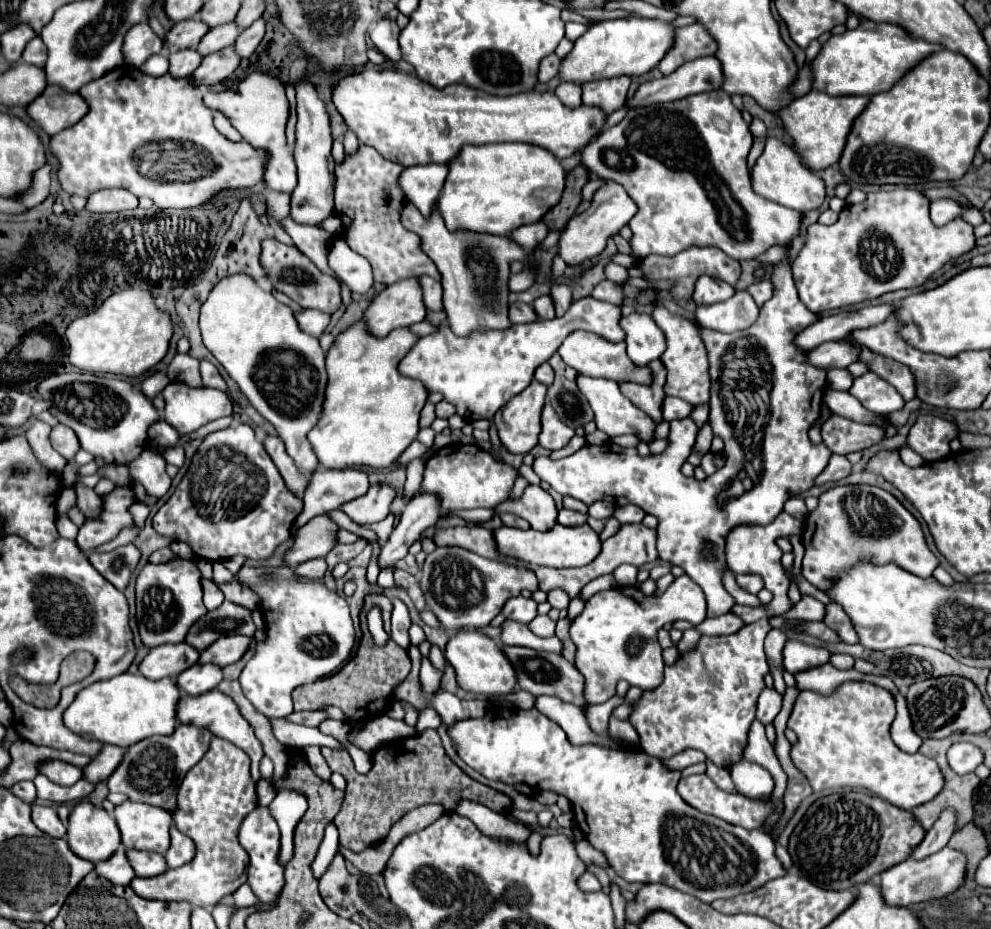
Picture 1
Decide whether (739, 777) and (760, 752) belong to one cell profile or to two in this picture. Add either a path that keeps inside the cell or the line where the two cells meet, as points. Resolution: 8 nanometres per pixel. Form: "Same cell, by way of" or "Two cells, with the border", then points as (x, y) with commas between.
Two cells, with the border (741, 761), (748, 761), (754, 764), (759, 764), (760, 766), (766, 768), (768, 772), (770, 772), (775, 782), (775, 788), (772, 796)

